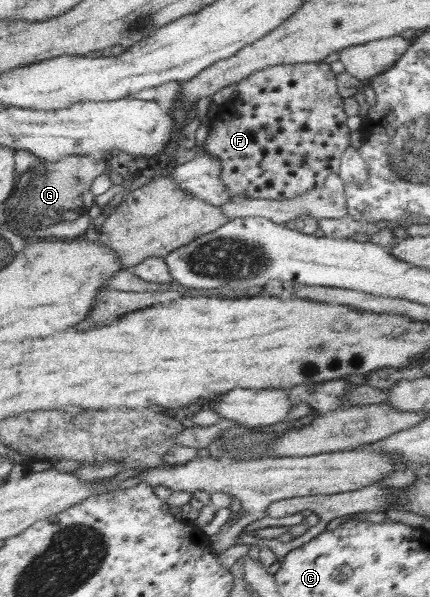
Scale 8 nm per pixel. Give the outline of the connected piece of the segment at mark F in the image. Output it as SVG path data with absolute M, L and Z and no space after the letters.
M324 62L288 64L270 66L257 70L240 82L236 83L236 91L228 100L219 105L214 117L210 121L210 132L205 140L205 152L214 155L221 164L221 179L226 185L231 201L240 203L248 198L252 200L294 200L304 196L307 190L323 187L324 181L331 174L338 174L340 170L340 158L350 144L350 129L346 125L348 116L344 113L344 97L338 92L336 75L331 67Z

